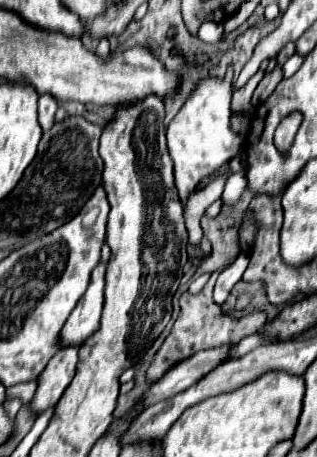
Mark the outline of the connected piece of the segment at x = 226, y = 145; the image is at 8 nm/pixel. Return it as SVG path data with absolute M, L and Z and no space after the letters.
M230 74L222 80L204 78L166 130L168 150L174 160L174 178L182 206L186 206L188 196L198 190L198 184L202 180L216 174L226 162L230 162L230 158L234 158L244 148L244 136L232 132L230 128L230 114L232 114L230 98L232 98Z

